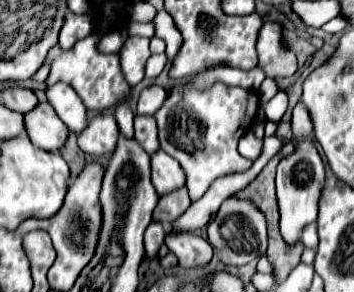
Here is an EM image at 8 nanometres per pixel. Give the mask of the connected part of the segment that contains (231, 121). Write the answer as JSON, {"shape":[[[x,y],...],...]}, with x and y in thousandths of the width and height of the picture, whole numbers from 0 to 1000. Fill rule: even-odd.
{"shape":[[[506,281],[483,308],[460,370],[438,390],[455,514],[489,534],[523,582],[540,692],[562,685],[602,630],[602,616],[658,589],[692,589],[709,575],[715,555],[669,521],[669,486],[715,432],[732,370],[726,349],[732,342],[715,308],[686,308],[675,295],[602,288],[585,308],[534,308],[523,281]],[[506,493],[551,500],[540,500],[540,514],[523,514]]]}

